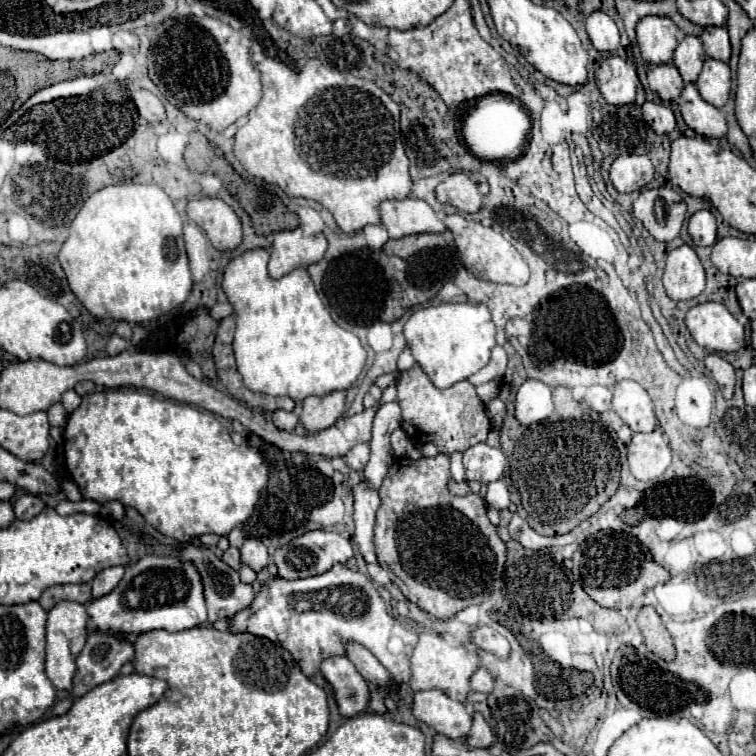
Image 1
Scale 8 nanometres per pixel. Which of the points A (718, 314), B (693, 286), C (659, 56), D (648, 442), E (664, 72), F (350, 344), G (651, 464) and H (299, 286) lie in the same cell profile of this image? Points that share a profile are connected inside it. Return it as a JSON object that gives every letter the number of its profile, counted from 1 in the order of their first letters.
{"A":1,"B":2,"C":3,"D":4,"E":5,"F":6,"G":4,"H":6}

